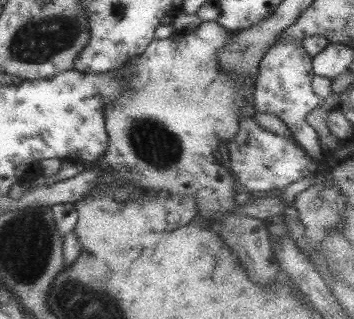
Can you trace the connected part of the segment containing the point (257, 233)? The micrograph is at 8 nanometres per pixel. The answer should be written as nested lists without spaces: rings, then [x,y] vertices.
[[[216,20],[205,21],[200,23],[192,33],[180,33],[173,32],[167,39],[153,39],[146,46],[146,49],[140,54],[133,57],[131,64],[128,65],[129,76],[125,79],[125,86],[121,89],[121,94],[111,102],[106,102],[103,105],[103,122],[104,129],[107,133],[107,146],[104,154],[97,159],[96,162],[89,164],[90,167],[98,165],[100,170],[106,170],[108,174],[114,172],[119,179],[129,179],[129,183],[137,184],[139,187],[154,191],[154,193],[160,194],[178,194],[190,196],[195,201],[195,207],[199,216],[206,216],[213,218],[210,228],[222,237],[222,241],[228,245],[230,251],[234,251],[238,255],[238,261],[240,265],[246,269],[248,273],[248,279],[258,285],[258,287],[266,287],[266,285],[272,285],[276,281],[277,276],[281,275],[279,271],[279,265],[275,262],[275,255],[272,251],[270,241],[268,241],[268,232],[266,230],[266,224],[263,220],[248,218],[244,215],[237,215],[235,209],[238,207],[232,199],[232,194],[236,187],[234,185],[231,175],[225,170],[216,158],[214,158],[214,151],[218,149],[218,145],[227,143],[231,137],[236,135],[239,128],[239,111],[243,106],[243,95],[241,94],[241,87],[239,86],[239,79],[224,70],[219,68],[218,52],[229,44],[231,41],[232,32],[220,27]]]

